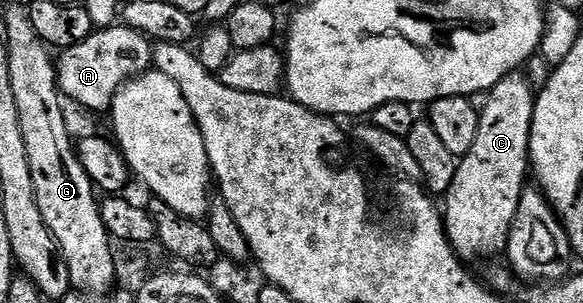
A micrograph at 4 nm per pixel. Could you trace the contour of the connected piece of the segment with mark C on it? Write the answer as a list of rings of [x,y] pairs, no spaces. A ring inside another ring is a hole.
[[[521,73],[505,75],[487,92],[487,105],[480,111],[479,134],[475,136],[475,145],[471,145],[471,153],[460,156],[455,177],[451,181],[451,189],[447,189],[443,197],[445,235],[453,246],[453,252],[462,261],[493,259],[509,246],[511,221],[515,221],[515,209],[519,209],[519,197],[525,192],[527,180],[531,175],[529,142],[536,104],[535,89]]]

